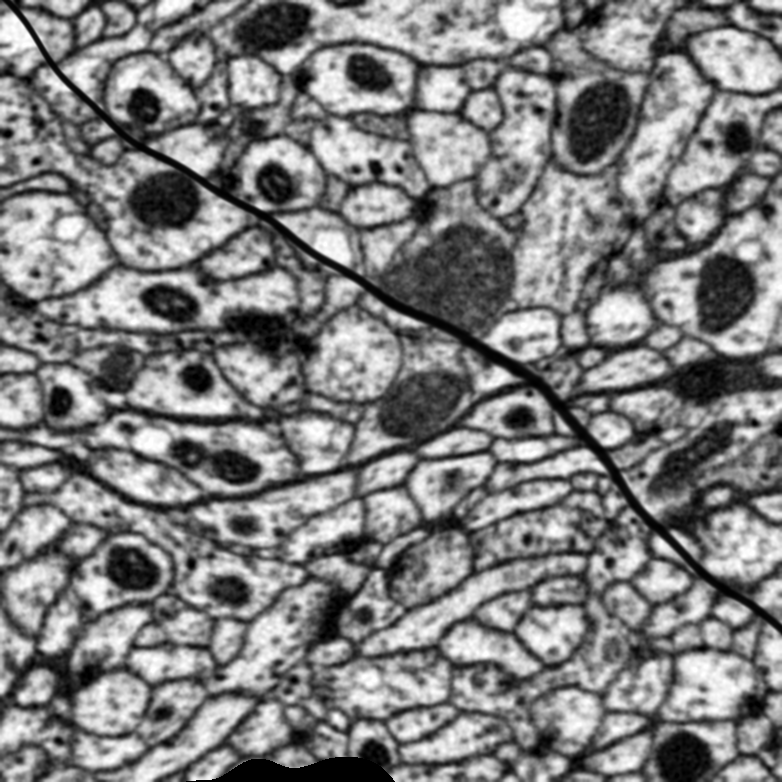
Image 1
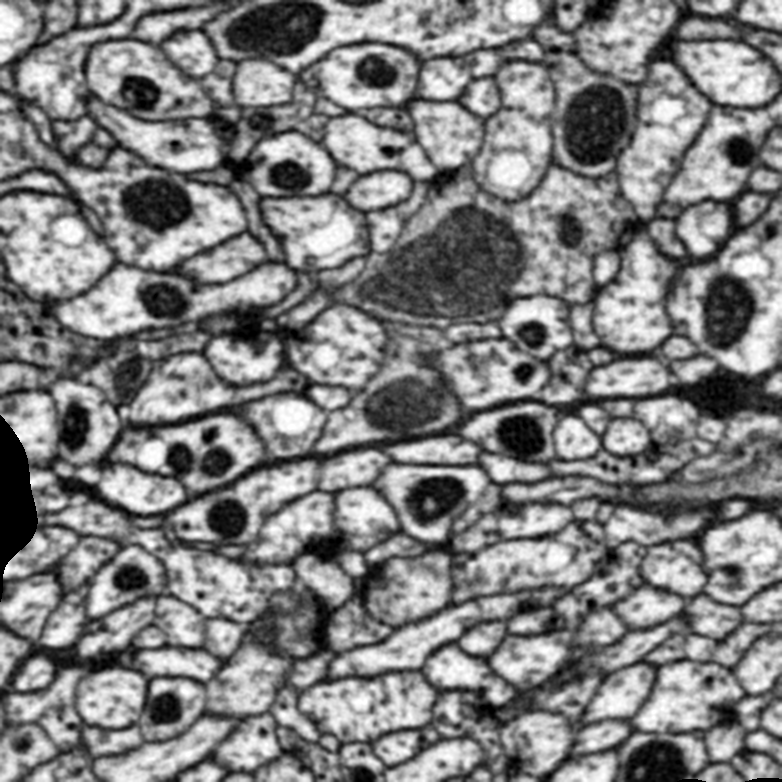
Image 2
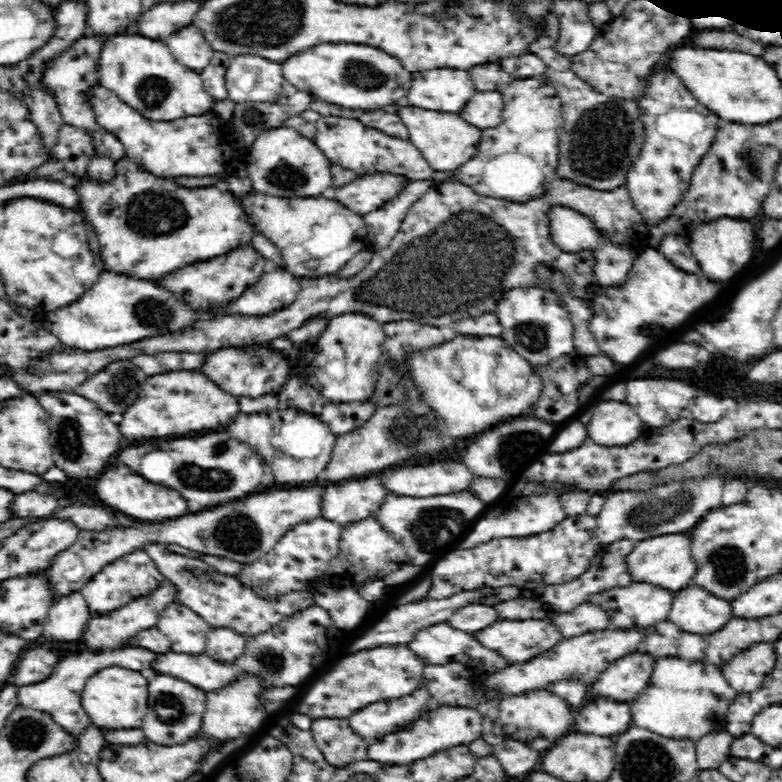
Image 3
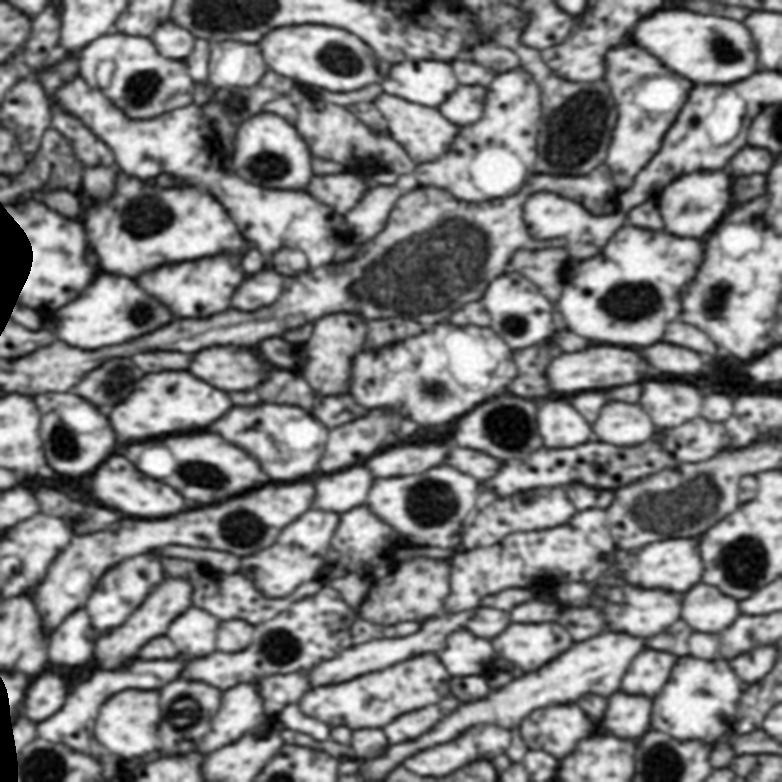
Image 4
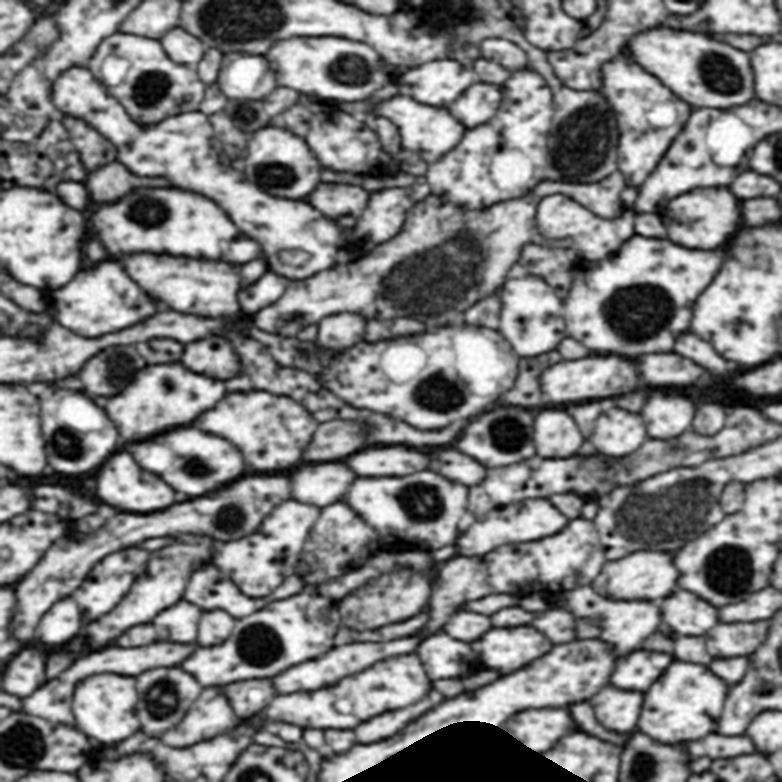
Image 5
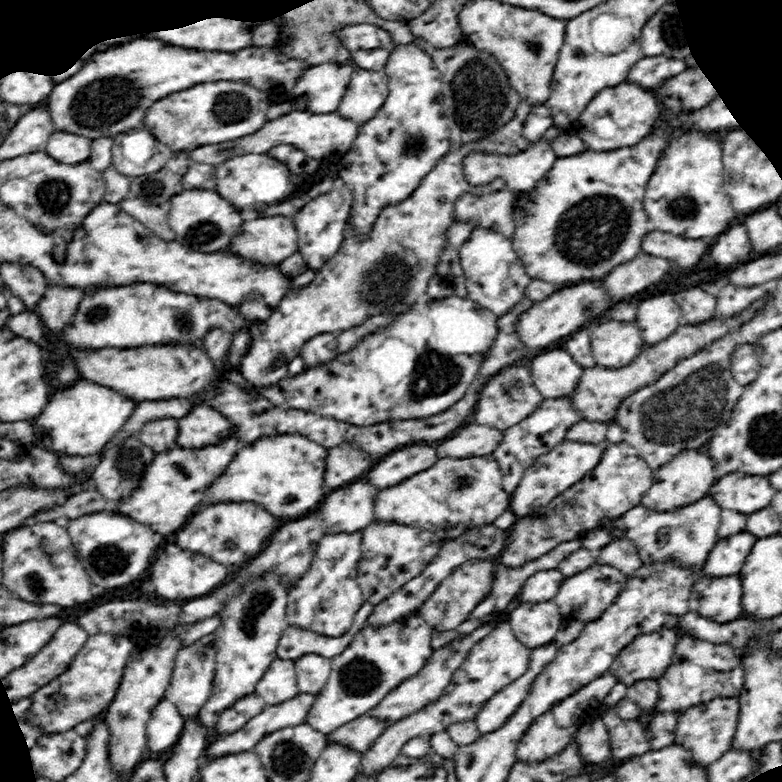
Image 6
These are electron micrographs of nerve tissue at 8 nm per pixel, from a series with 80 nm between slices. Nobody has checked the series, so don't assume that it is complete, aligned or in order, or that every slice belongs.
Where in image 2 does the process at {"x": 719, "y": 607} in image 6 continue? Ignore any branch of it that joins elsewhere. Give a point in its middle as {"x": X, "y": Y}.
{"x": 602, "y": 737}

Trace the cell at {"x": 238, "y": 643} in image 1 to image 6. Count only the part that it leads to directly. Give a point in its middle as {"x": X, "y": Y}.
{"x": 313, "y": 671}

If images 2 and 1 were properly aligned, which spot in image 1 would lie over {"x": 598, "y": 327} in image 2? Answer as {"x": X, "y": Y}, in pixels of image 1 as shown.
{"x": 583, "y": 330}

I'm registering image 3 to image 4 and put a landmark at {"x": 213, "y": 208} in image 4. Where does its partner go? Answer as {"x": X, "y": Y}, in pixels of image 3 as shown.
{"x": 226, "y": 214}

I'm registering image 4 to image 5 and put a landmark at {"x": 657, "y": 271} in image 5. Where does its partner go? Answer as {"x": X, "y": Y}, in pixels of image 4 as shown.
{"x": 648, "y": 263}

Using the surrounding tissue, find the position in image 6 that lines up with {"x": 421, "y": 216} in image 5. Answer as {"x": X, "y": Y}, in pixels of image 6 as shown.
{"x": 355, "y": 217}

